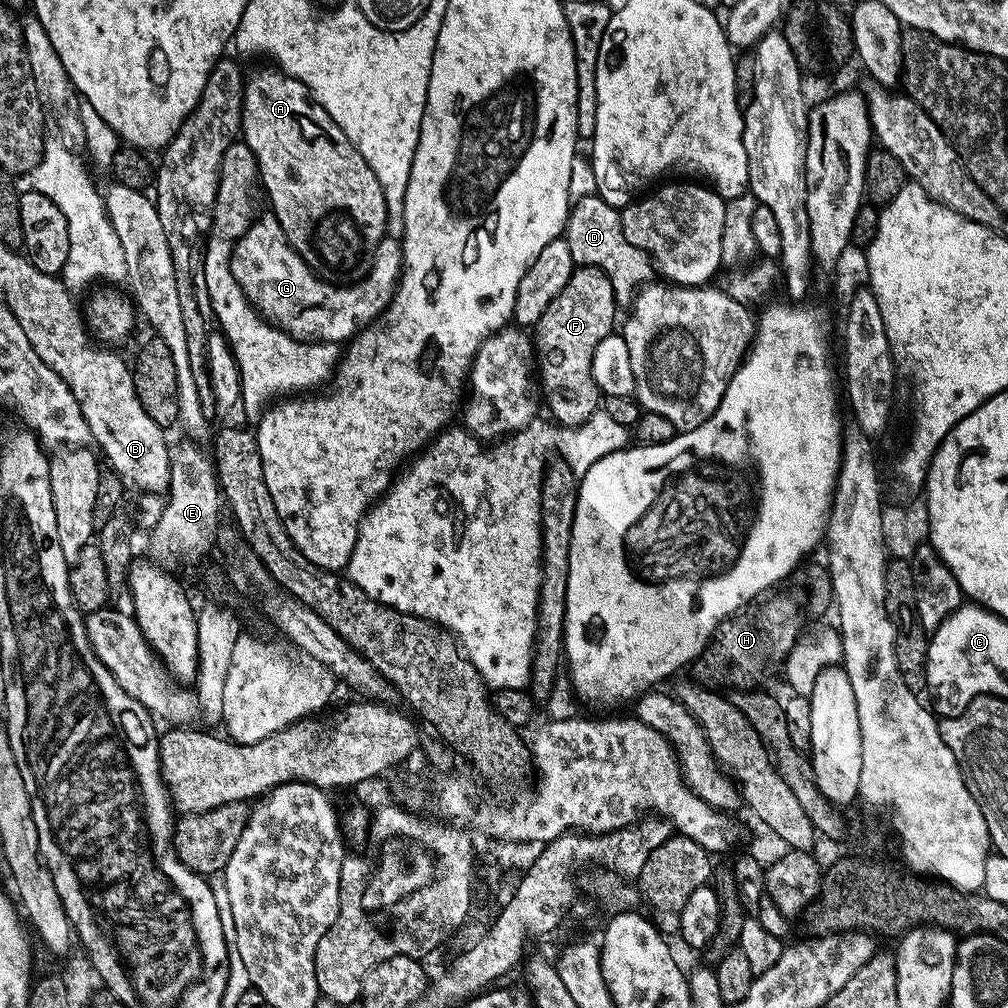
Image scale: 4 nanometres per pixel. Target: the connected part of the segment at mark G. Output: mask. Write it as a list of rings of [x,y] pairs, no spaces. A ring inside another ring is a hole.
[[[264,215],[249,224],[232,244],[228,265],[244,297],[265,320],[297,340],[347,342],[369,323],[370,317],[379,316],[387,308],[404,267],[404,255],[397,237],[384,235],[376,247],[370,270],[361,280],[351,286],[337,287],[313,272],[312,267],[294,251],[275,216]]]

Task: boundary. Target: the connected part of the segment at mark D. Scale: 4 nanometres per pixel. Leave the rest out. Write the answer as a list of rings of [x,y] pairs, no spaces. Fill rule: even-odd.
[[[599,194],[584,196],[568,210],[568,223],[564,225],[562,238],[570,246],[573,265],[591,266],[602,270],[610,278],[610,286],[620,306],[631,305],[638,289],[654,276],[654,264],[650,257],[626,238],[620,225],[620,212],[603,200]]]

